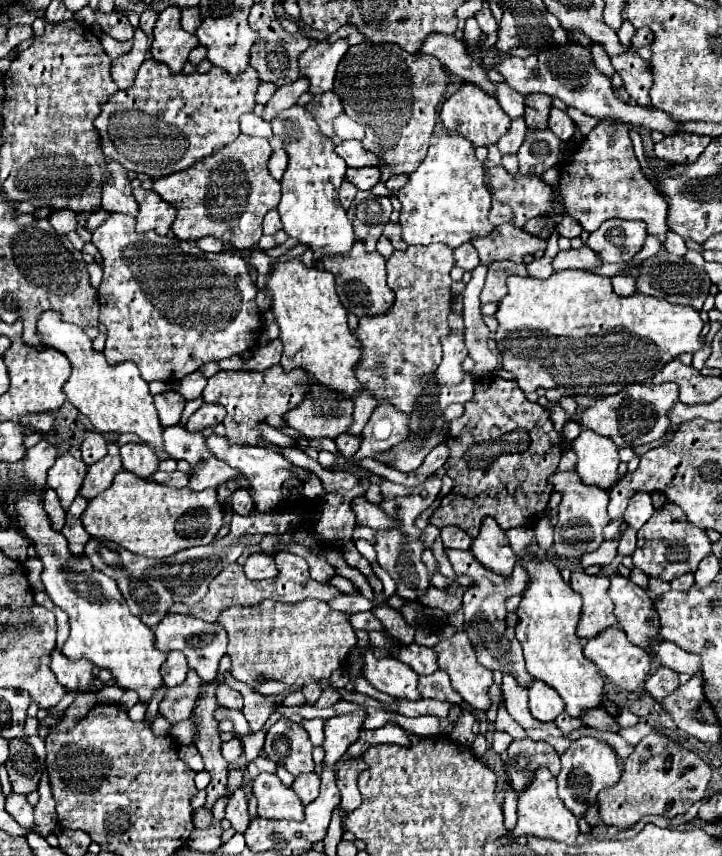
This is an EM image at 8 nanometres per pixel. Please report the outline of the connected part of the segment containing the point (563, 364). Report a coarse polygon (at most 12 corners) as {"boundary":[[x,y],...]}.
{"boundary":[[582,269],[510,275],[524,393],[612,395],[702,347],[690,305]]}

